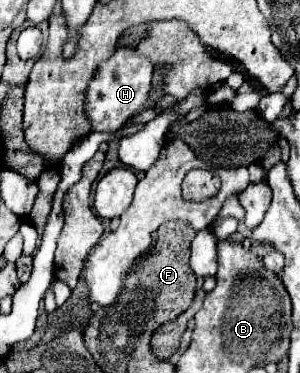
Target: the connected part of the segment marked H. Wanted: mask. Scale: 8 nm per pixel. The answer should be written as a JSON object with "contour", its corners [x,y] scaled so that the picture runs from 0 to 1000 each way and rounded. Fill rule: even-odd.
{"contour":[[[403,126],[357,164],[343,164],[297,223],[283,303],[310,330],[310,351],[383,351],[430,314],[510,287],[497,268],[510,217],[510,169],[450,142],[450,131]]]}

